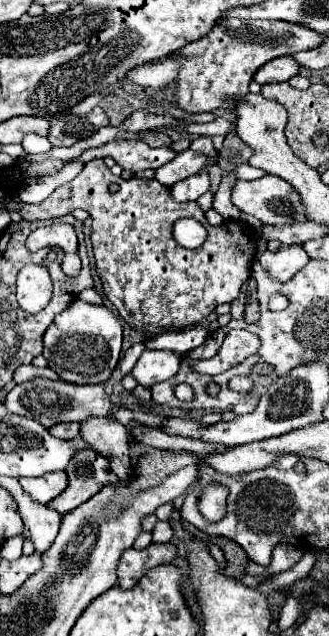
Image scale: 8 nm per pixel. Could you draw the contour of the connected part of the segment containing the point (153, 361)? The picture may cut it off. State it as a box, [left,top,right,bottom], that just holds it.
[130,350,180,388]

